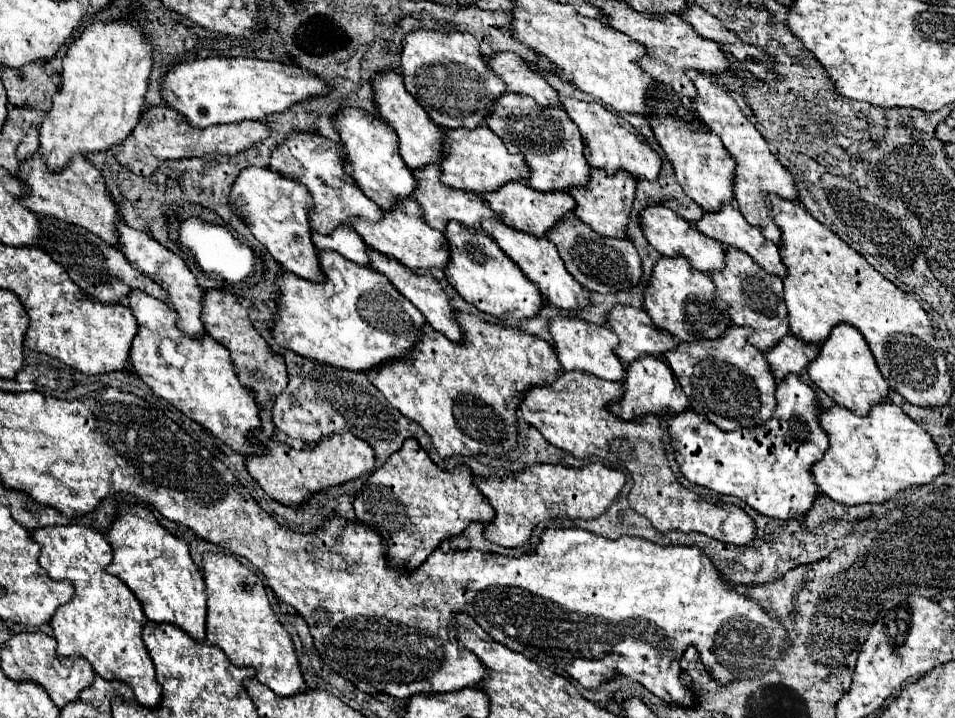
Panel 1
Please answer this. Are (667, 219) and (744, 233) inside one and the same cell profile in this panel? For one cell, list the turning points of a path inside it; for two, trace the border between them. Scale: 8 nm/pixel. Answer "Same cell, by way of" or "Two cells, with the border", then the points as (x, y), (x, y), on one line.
Two cells, with the border (693, 223), (702, 234), (725, 244), (725, 247)

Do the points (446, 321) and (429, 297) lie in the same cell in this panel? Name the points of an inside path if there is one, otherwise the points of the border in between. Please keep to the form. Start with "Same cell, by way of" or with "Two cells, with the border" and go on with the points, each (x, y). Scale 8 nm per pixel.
Same cell, by way of (439, 314)

